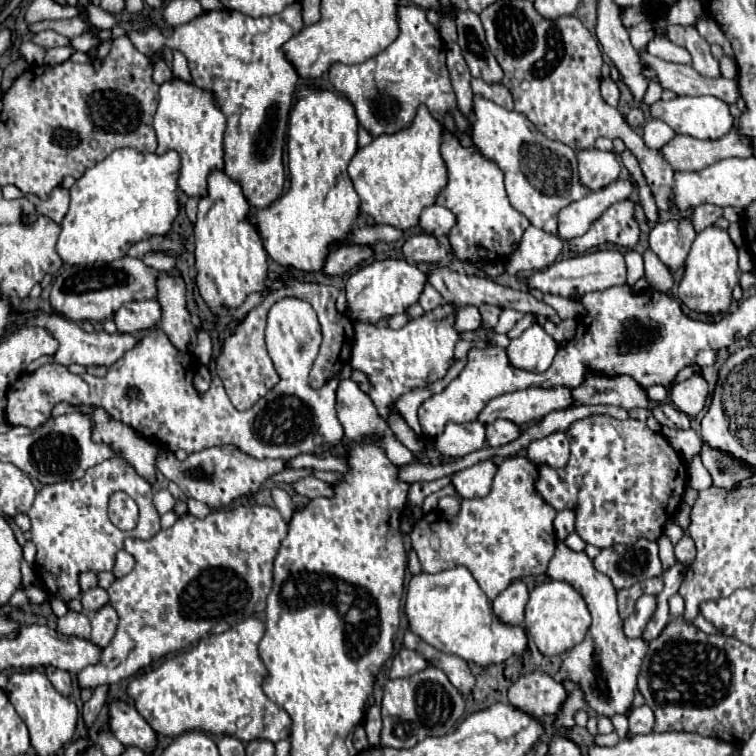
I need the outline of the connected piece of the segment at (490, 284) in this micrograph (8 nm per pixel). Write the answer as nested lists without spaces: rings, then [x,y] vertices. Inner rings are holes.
[[[437,267],[429,273],[429,283],[443,295],[443,301],[445,303],[453,303],[455,307],[469,307],[469,305],[483,305],[483,303],[491,303],[491,305],[497,305],[501,309],[515,309],[515,311],[521,311],[521,313],[537,313],[537,315],[545,315],[549,317],[553,323],[559,323],[559,317],[557,313],[537,301],[531,293],[525,293],[525,291],[515,291],[515,289],[509,289],[509,287],[501,287],[497,285],[495,281],[491,281],[489,277],[475,277],[475,275],[459,275],[447,267]]]

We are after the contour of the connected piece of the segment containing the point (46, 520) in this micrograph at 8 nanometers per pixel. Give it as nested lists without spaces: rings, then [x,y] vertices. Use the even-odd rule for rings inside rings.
[[[111,457],[91,467],[79,481],[61,481],[45,485],[29,509],[31,541],[37,547],[35,569],[39,585],[53,597],[69,603],[81,595],[79,575],[85,571],[111,571],[117,551],[123,549],[125,537],[151,539],[159,527],[159,513],[153,505],[153,487],[139,477],[121,457]],[[115,491],[125,491],[139,507],[139,521],[133,531],[117,529],[107,517],[107,501]]]

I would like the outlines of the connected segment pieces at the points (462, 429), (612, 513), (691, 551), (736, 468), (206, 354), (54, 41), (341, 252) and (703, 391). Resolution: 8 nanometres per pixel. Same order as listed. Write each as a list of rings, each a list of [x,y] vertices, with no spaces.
[[[479,421],[447,423],[445,431],[435,439],[435,447],[445,457],[463,457],[485,445],[485,425]]]
[[[591,415],[575,421],[567,429],[567,437],[571,443],[569,463],[563,469],[553,469],[547,465],[539,467],[539,479],[537,479],[539,495],[557,511],[575,509],[577,511],[575,529],[579,537],[585,543],[591,543],[599,549],[617,543],[631,545],[641,537],[655,541],[661,535],[665,523],[673,519],[687,487],[687,467],[677,457],[669,441],[661,433],[653,433],[645,423],[637,419],[619,421],[609,415]]]
[[[685,533],[679,543],[675,545],[675,557],[679,563],[683,565],[689,565],[693,559],[695,559],[695,543],[691,541],[691,537]]]
[[[703,445],[703,453],[701,453],[703,465],[707,467],[707,471],[713,477],[713,485],[715,487],[723,487],[723,489],[735,489],[735,485],[741,479],[747,479],[755,473],[755,469],[743,465],[741,461],[737,461],[735,457],[731,457],[729,453],[723,451],[713,451],[707,445]]]
[[[205,329],[197,331],[197,349],[195,349],[195,357],[203,363],[209,365],[211,363],[211,355],[213,355],[213,341],[209,337],[209,333]]]
[[[41,31],[41,33],[37,33],[37,35],[33,37],[33,43],[51,49],[51,47],[57,47],[57,45],[69,45],[71,41],[69,41],[65,35],[59,35],[59,33],[55,33],[55,31]]]
[[[347,243],[335,251],[329,253],[327,261],[325,261],[325,275],[343,275],[349,269],[353,269],[355,265],[359,265],[361,261],[369,259],[373,255],[373,247],[371,245],[355,245],[355,243]]]
[[[693,375],[671,387],[671,401],[687,415],[697,415],[707,403],[707,381],[701,375]]]

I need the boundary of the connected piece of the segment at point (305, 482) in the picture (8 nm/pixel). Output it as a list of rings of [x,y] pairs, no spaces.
[[[313,475],[295,481],[293,487],[295,487],[297,493],[301,493],[301,495],[305,495],[309,499],[315,499],[315,497],[333,497],[333,485],[329,485],[325,481],[319,481]]]

